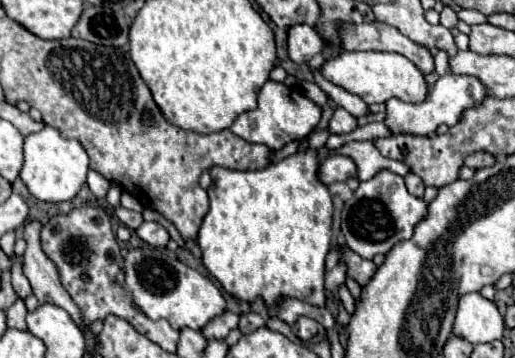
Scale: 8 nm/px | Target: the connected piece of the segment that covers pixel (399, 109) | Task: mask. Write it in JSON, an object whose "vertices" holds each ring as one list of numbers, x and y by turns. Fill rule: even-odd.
{"vertices":[[445,74,441,76,435,86,429,92,429,98,421,104,409,104,409,102,401,102,399,98,391,98,385,102,387,110,385,110,385,126,393,132,393,134,411,134,411,136,427,136,433,134,437,130,439,124,447,124,453,126,455,122,459,122,461,112,465,108,477,106,483,98,487,96,485,86,473,78,473,76,457,76,457,74]]}

